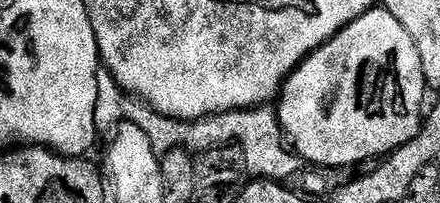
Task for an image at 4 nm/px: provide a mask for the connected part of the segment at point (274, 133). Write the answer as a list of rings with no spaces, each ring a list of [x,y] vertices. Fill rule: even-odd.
[[[99,70],[96,125],[99,129],[114,129],[123,123],[135,123],[158,153],[179,149],[201,153],[211,151],[214,147],[229,148],[230,143],[235,143],[242,150],[242,159],[247,167],[245,170],[250,170],[254,174],[251,176],[258,181],[288,181],[300,170],[299,156],[284,142],[282,124],[278,122],[277,114],[269,106],[263,105],[244,111],[226,111],[222,115],[209,115],[207,119],[193,121],[166,119],[146,106],[141,99],[123,91],[109,71]]]

